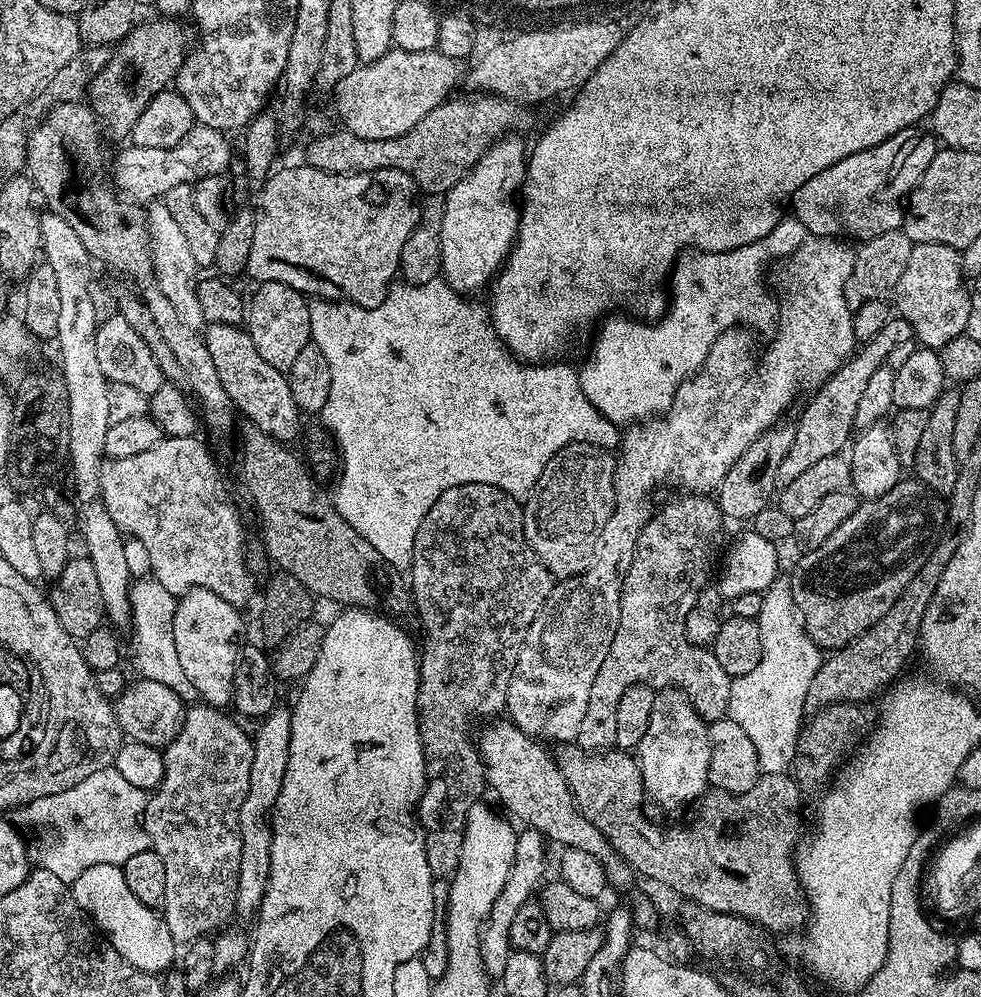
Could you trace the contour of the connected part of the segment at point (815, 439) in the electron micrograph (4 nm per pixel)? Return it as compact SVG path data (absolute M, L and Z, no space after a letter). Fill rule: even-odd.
M899 316L889 317L886 325L882 326L873 340L867 341L854 352L851 359L847 360L821 388L811 393L809 400L812 401L805 406L800 421L795 421L794 442L790 442L790 450L782 458L782 466L778 466L777 485L783 486L794 482L794 478L799 478L805 470L814 466L814 462L819 462L822 458L839 456L849 447L856 428L854 414L858 414L858 402L862 399L874 370L885 367L887 360L884 359L896 347L912 342L913 338L913 327L910 326L910 322Z

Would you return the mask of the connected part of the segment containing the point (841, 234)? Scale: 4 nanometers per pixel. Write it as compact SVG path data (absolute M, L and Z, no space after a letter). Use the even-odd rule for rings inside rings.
M920 126L907 128L886 138L886 142L878 142L878 146L850 154L803 184L792 195L790 208L796 211L794 218L802 222L809 237L851 238L863 242L900 228L908 196L916 189L916 183L938 150L935 135L922 129Z

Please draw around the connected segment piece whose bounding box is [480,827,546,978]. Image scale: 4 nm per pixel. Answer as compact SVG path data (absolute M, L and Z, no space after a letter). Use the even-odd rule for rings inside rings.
M525 827L523 831L516 837L516 853L514 854L512 869L506 878L506 886L502 886L502 890L488 915L488 922L483 925L480 933L480 953L484 959L484 970L492 978L500 978L504 975L506 958L510 951L508 943L510 922L514 922L518 910L522 910L522 906L529 904L533 897L537 895L542 884L540 879L544 876L544 844L546 845L546 837L543 832L533 828Z

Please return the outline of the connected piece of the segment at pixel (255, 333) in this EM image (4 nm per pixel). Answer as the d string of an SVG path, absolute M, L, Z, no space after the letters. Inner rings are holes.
M265 280L257 288L260 289L246 304L246 331L262 359L279 372L287 373L288 368L294 366L294 358L298 358L302 346L309 344L312 338L309 301L304 293L282 282Z

